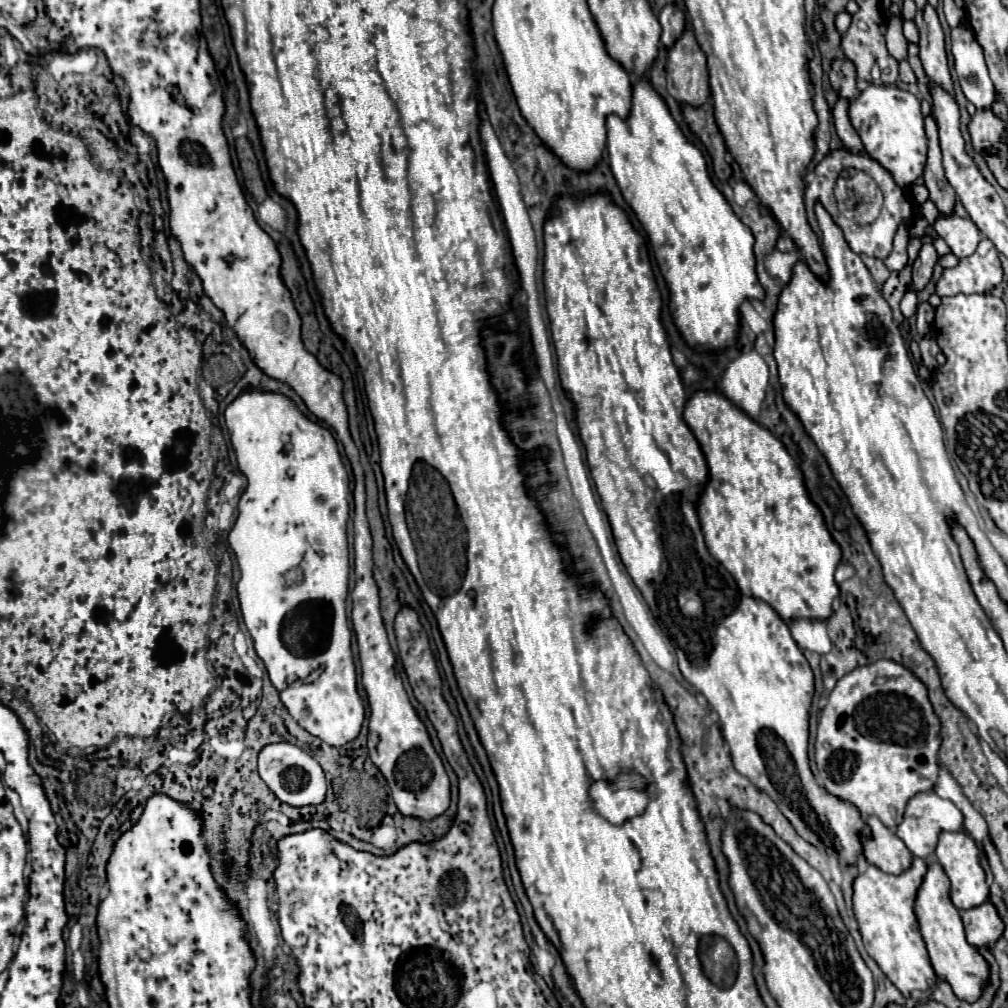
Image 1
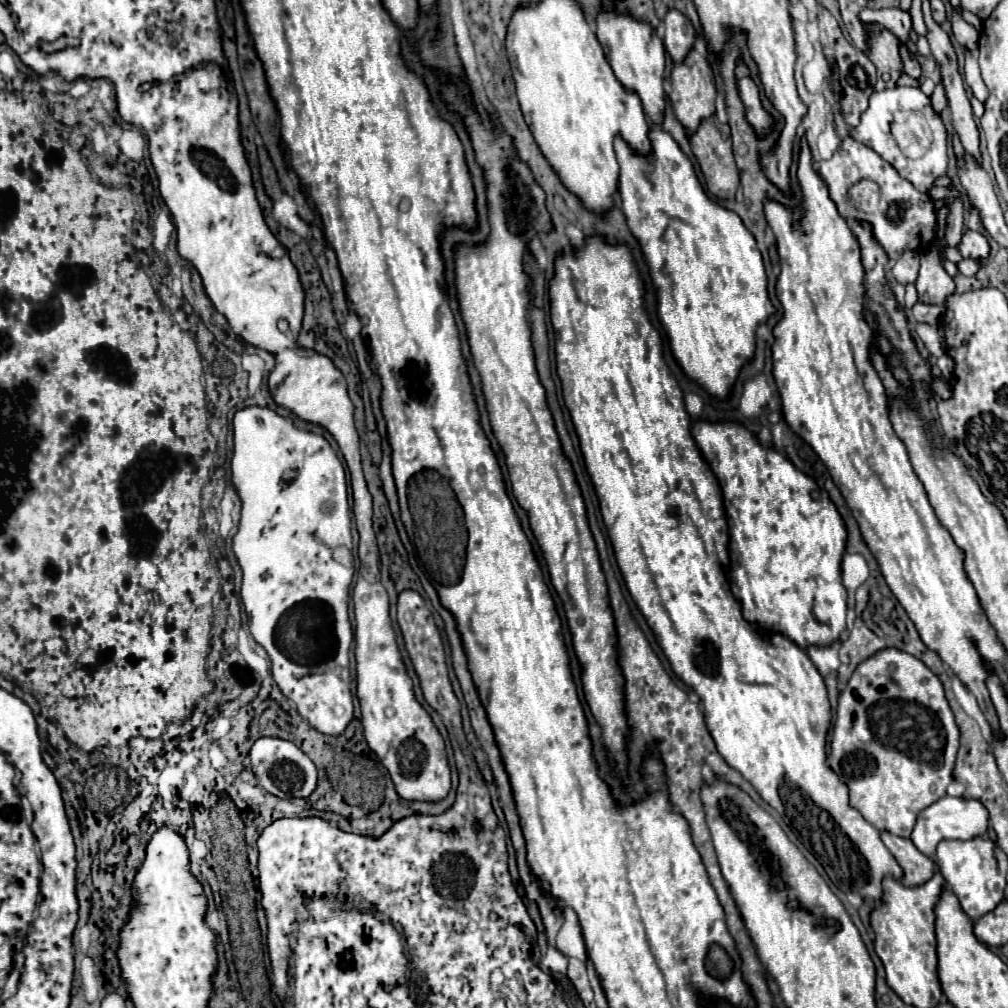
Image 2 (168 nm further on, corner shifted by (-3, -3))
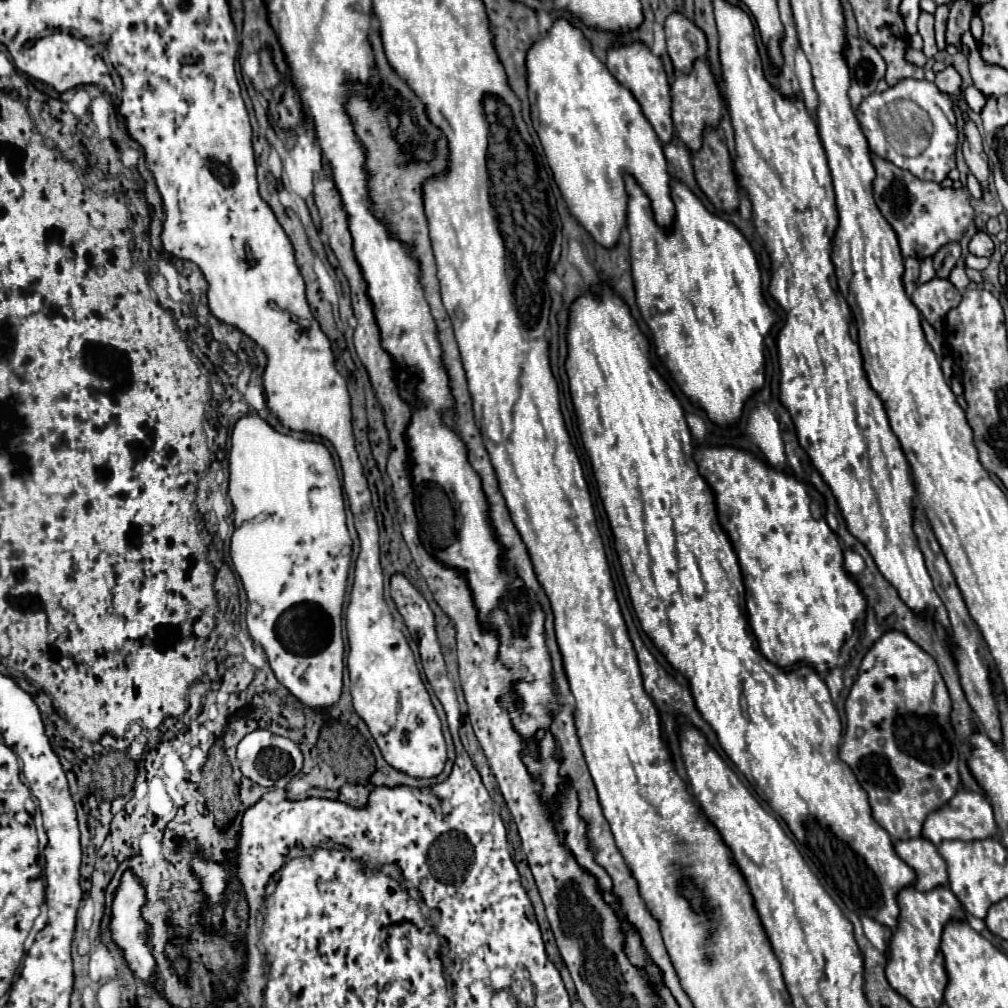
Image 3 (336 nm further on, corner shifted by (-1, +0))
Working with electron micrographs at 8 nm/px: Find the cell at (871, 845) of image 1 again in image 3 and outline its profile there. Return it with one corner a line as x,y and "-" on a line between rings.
923,837
909,839
909,841
897,841
895,851
909,867
915,869
917,879
913,887
917,891
931,891
933,887
947,885
945,861
931,841

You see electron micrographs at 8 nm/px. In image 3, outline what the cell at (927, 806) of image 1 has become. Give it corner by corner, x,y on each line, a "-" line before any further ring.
957,791
955,797
949,799
943,807
929,813
923,823
923,837
929,839
933,845
939,845
943,839
959,839
959,841
987,839
995,833
997,833
997,823
989,801
981,793
973,791

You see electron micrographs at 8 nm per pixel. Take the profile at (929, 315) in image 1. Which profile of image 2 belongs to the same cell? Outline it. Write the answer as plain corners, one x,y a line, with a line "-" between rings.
935,246
921,252
921,270
915,286
919,292
919,302
923,304
945,304
945,300
955,292
955,282
945,272
941,252

